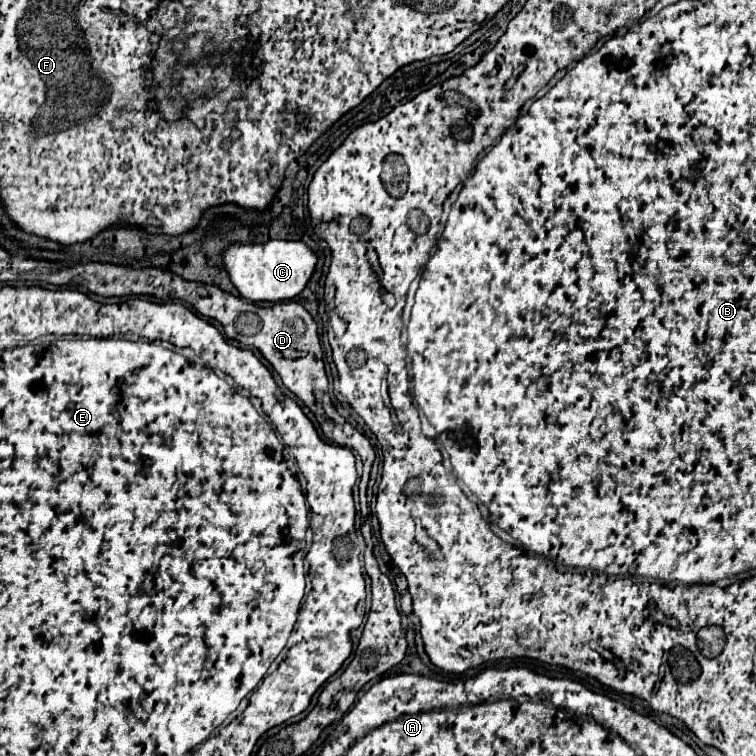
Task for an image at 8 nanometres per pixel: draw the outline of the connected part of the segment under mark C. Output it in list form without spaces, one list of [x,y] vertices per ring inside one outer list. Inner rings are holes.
[[[270,240],[262,246],[230,246],[224,250],[224,264],[232,284],[250,302],[284,302],[298,296],[310,282],[318,256],[304,242]]]

